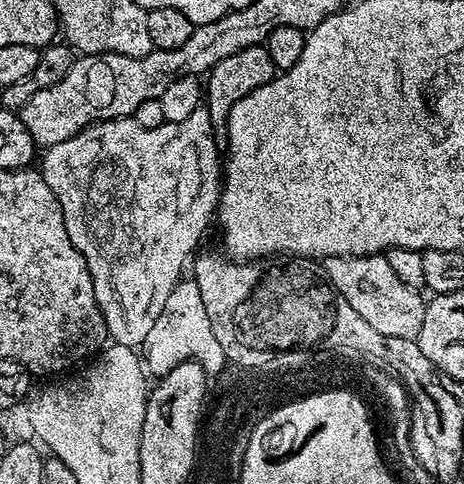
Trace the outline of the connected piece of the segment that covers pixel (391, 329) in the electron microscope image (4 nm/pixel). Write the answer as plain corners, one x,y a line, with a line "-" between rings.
384,254
364,255
363,257
331,257
324,260
323,270
332,285
355,313
359,317
364,317
374,329
379,329
379,333
387,333
387,337
407,337
416,339
419,329
423,329
423,313
425,312
426,300
421,291
408,288
399,281
399,277
391,270
391,265
387,265

